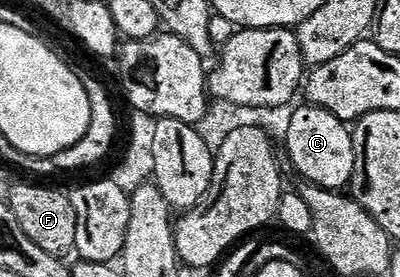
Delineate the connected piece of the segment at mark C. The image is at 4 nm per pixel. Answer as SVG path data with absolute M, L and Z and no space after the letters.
M308 103L297 107L287 137L283 140L283 147L289 152L290 163L305 176L304 180L308 184L341 191L352 177L354 180L355 158L352 132L350 126L335 115L331 115L331 111Z

